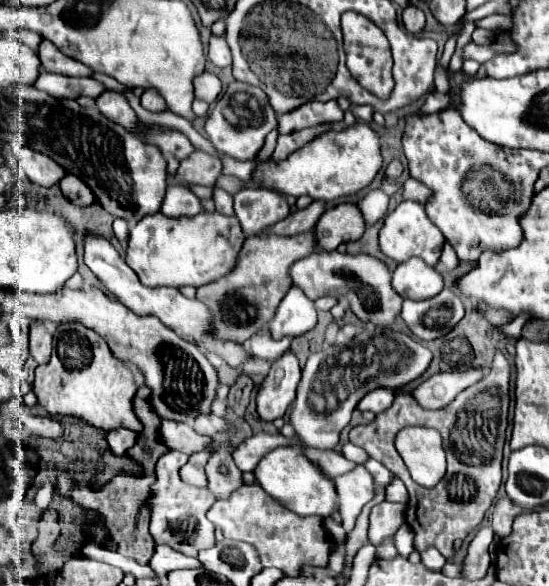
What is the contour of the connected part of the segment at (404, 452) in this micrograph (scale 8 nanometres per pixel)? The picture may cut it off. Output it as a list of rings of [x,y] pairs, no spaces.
[[[405,427],[397,433],[395,447],[419,485],[433,488],[445,475],[445,451],[435,429]]]

